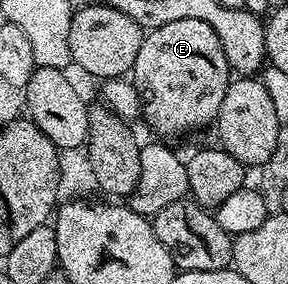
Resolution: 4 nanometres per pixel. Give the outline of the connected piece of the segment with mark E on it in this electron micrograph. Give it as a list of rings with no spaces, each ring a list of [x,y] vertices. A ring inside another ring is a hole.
[[[181,18],[181,22],[169,22],[169,26],[147,32],[141,42],[141,50],[137,50],[137,62],[132,66],[129,76],[139,91],[142,119],[147,119],[148,126],[159,138],[179,136],[190,128],[203,128],[206,124],[214,125],[219,119],[225,90],[229,90],[233,79],[221,38],[217,38],[209,22],[201,22],[197,18]]]

